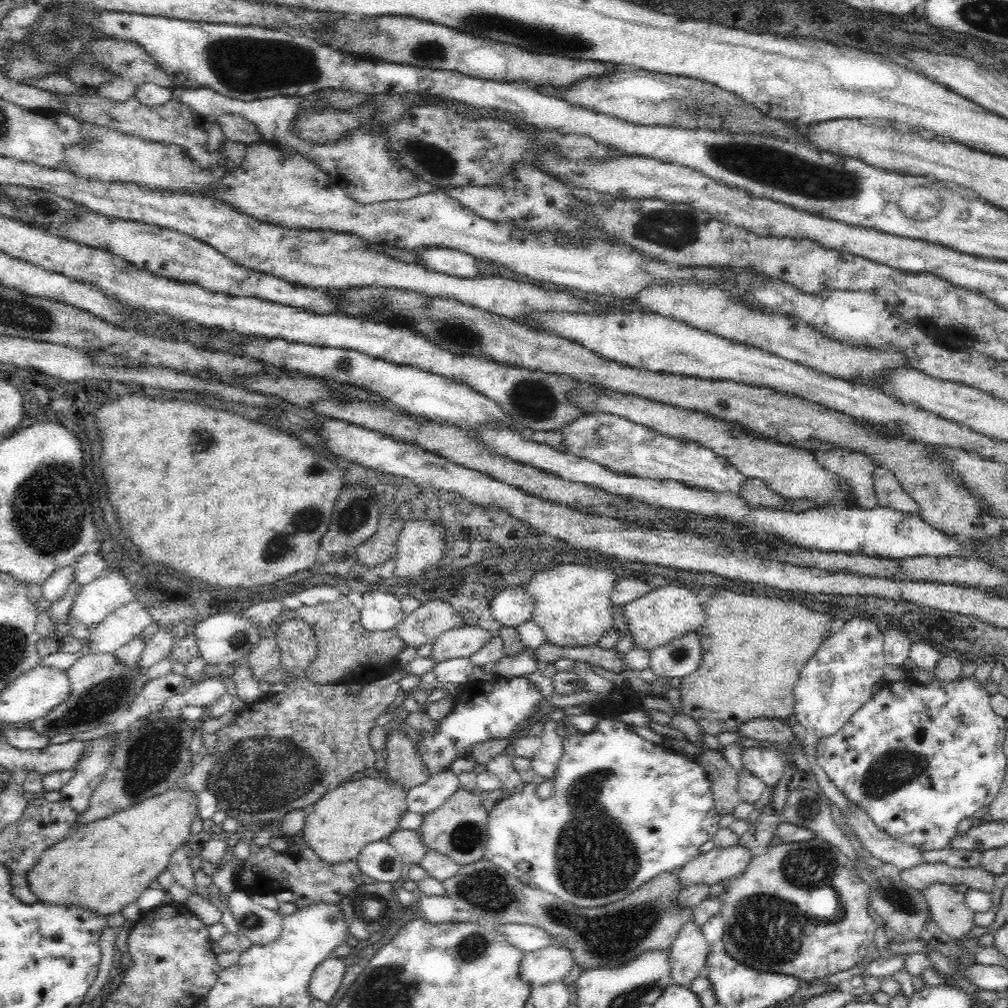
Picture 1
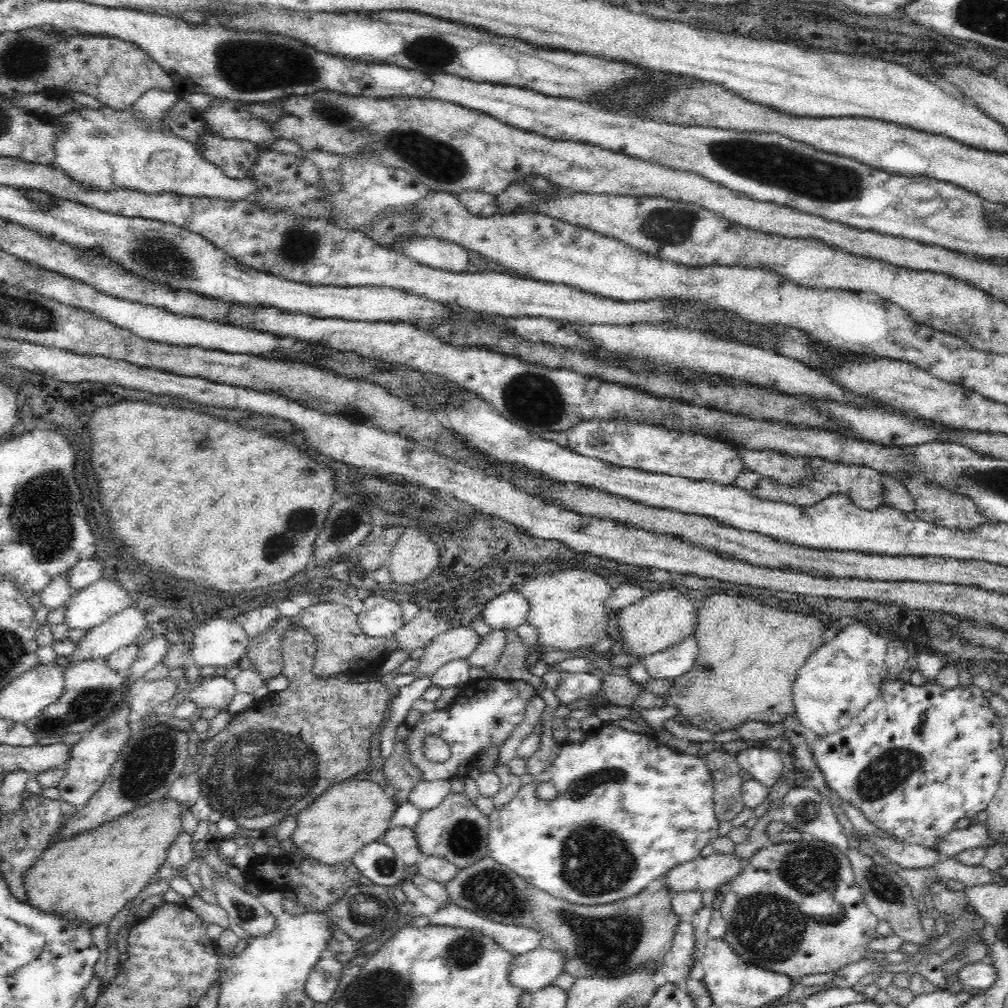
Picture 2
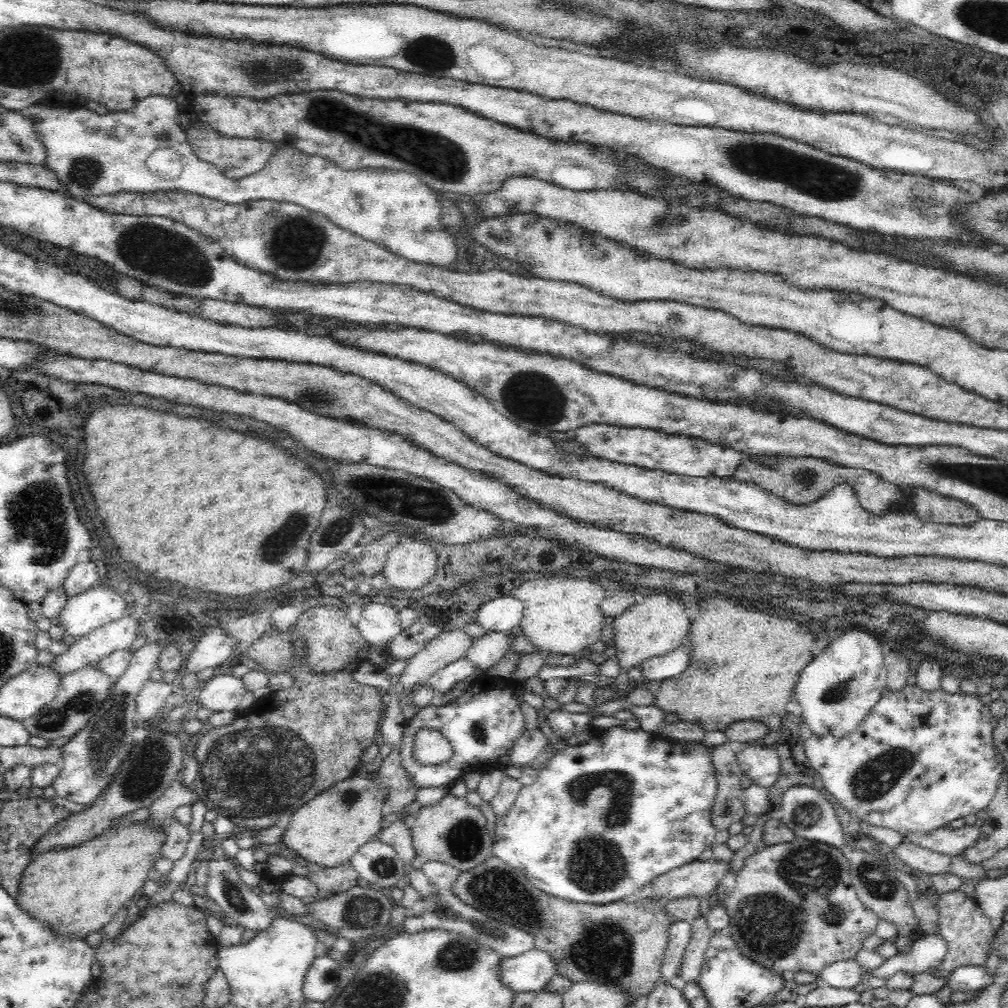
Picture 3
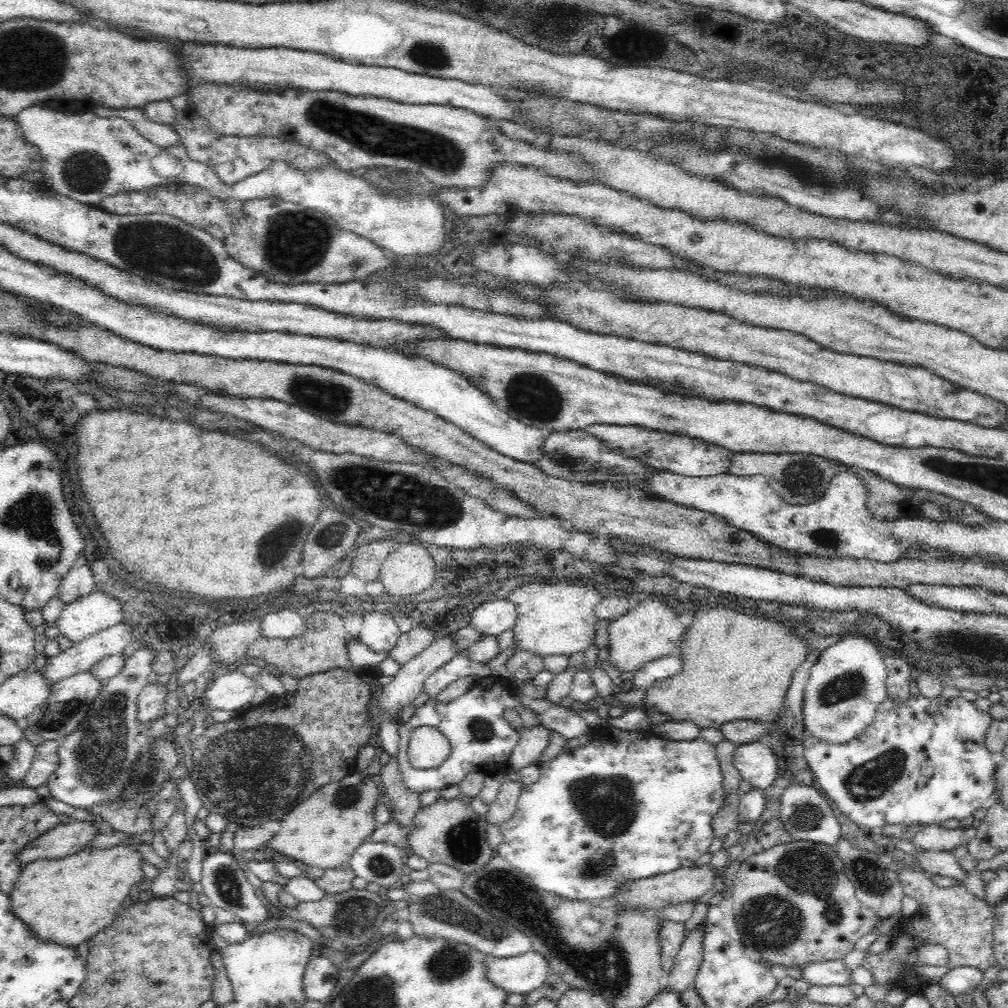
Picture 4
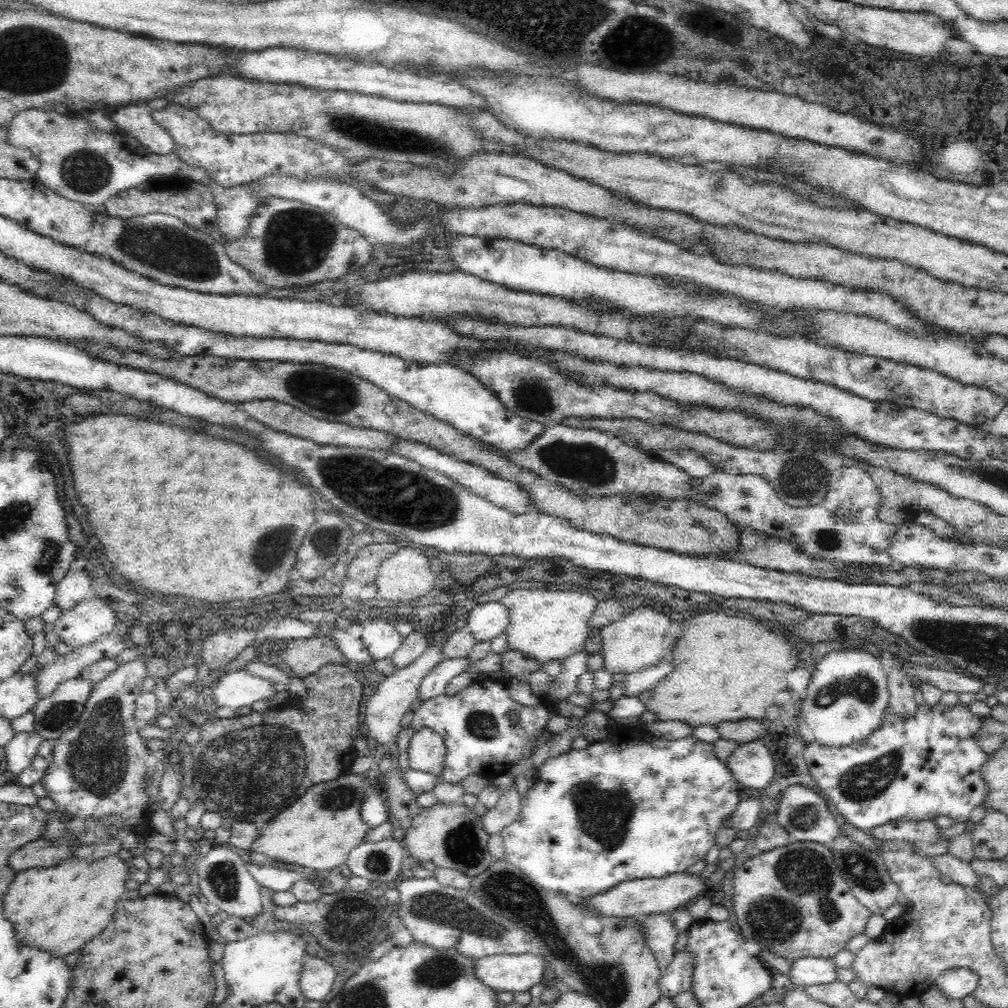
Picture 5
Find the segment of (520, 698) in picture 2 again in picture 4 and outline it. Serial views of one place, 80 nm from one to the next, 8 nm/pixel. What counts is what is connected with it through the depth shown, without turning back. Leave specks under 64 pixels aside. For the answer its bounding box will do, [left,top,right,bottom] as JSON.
[397,677,541,795]

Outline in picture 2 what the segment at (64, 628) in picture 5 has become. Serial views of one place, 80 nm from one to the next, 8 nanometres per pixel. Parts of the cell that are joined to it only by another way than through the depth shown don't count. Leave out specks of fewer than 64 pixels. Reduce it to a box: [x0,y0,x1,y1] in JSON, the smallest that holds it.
[64,575,129,632]

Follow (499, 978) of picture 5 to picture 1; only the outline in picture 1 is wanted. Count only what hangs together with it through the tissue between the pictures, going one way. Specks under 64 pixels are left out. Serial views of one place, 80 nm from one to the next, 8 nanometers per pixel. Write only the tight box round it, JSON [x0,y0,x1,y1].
[518,946,572,988]

